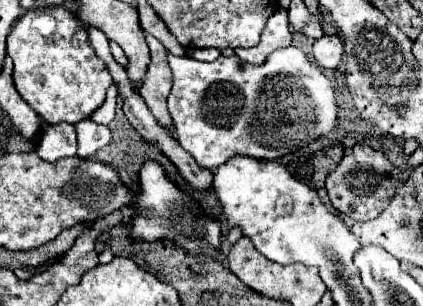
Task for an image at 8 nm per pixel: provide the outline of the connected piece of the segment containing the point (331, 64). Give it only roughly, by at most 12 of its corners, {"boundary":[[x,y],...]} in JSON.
{"boundary":[[322,36],[312,54],[322,68],[336,68],[342,60],[342,40]]}

